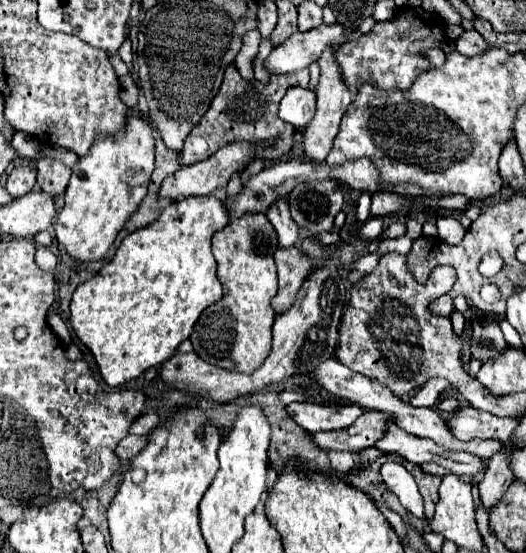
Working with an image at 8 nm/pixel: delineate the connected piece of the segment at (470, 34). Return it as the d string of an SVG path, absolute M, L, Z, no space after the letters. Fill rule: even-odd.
M465 30L457 40L455 40L455 50L465 54L465 56L475 56L487 50L485 40L481 38L481 34L477 34L477 30Z

